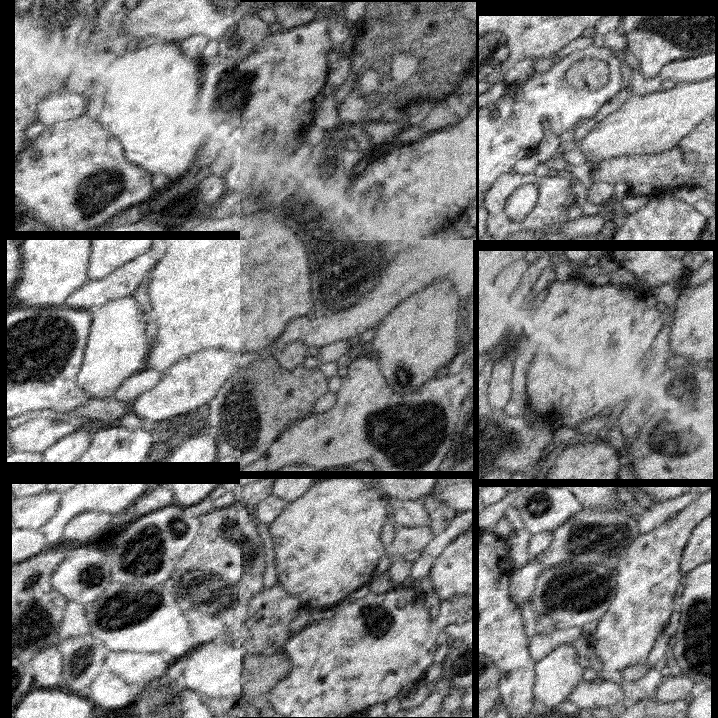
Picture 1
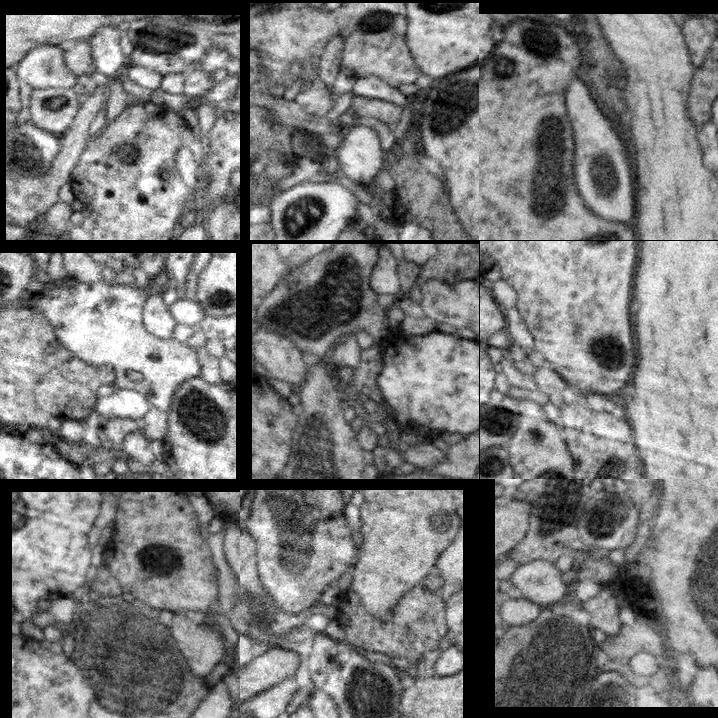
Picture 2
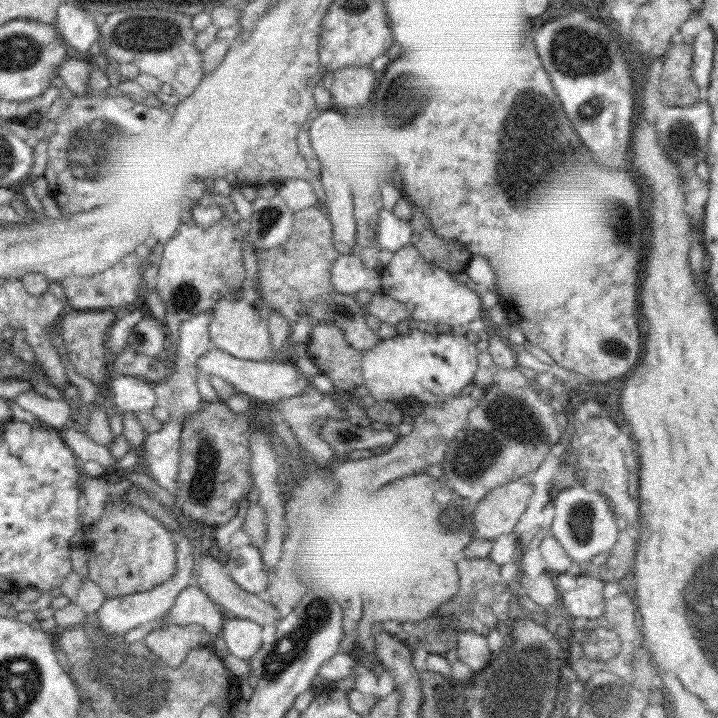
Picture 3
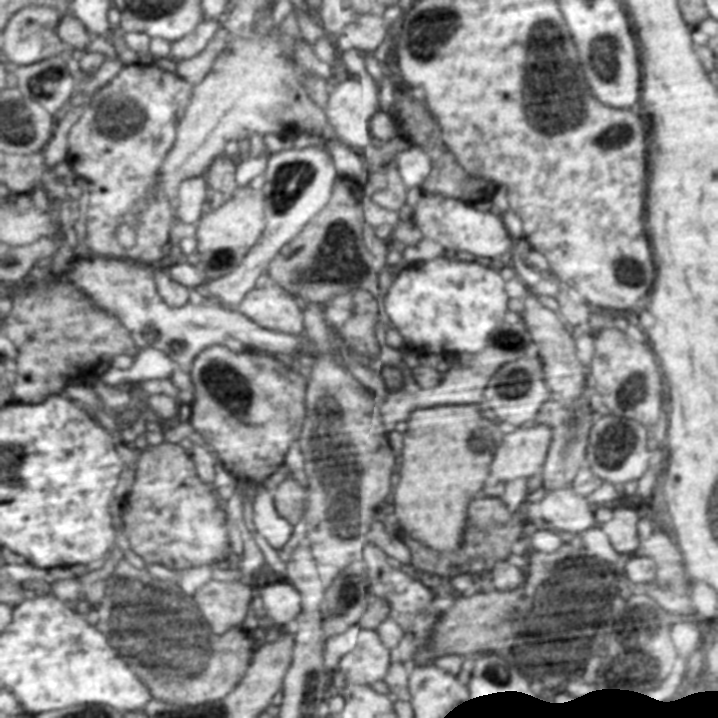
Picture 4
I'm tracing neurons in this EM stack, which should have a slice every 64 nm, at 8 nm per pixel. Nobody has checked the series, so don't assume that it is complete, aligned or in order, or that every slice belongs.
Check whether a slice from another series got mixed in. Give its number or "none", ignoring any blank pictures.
1

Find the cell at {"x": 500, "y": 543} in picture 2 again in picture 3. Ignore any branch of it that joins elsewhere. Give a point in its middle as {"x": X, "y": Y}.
{"x": 498, "y": 513}

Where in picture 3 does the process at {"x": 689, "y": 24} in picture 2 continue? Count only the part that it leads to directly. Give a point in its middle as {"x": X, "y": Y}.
{"x": 670, "y": 8}

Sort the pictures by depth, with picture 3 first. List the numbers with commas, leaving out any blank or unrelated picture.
3, 4, 2

